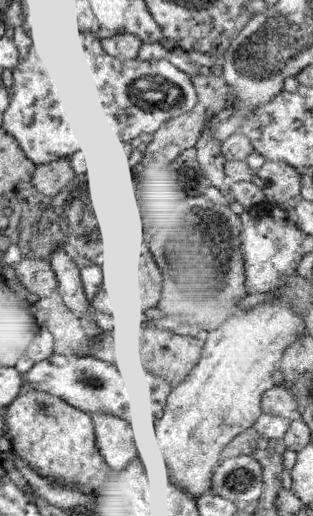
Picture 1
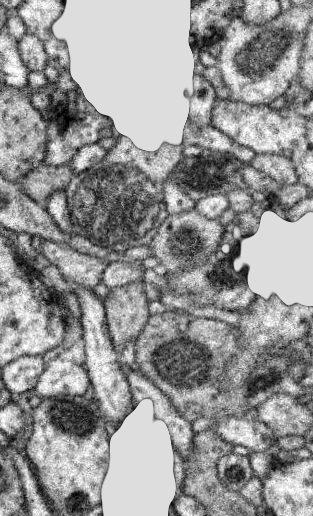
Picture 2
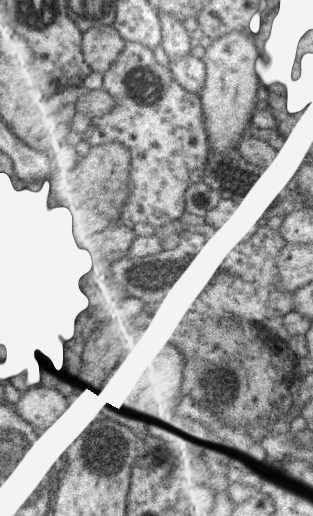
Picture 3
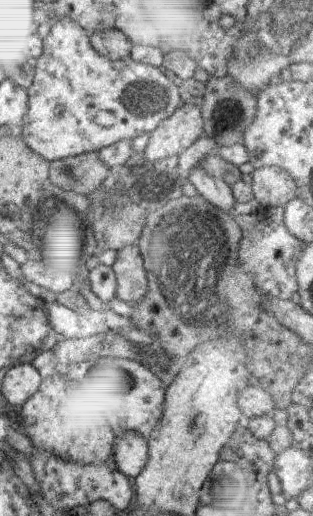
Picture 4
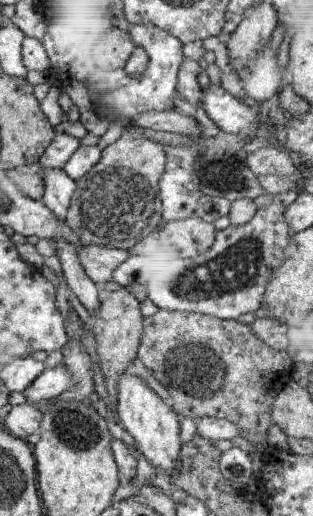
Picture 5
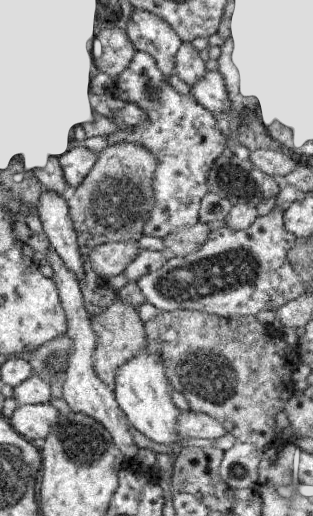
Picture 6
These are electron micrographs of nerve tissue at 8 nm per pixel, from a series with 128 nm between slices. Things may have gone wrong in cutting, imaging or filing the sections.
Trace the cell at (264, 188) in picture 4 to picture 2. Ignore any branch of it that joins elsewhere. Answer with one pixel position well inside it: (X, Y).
(280, 168)

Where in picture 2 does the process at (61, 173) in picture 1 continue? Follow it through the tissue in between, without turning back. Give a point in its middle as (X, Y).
(40, 184)

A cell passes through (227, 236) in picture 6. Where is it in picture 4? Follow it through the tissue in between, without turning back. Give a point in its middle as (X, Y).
(268, 251)

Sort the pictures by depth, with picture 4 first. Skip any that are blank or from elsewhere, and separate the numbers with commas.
4, 1, 2, 5, 6, 3

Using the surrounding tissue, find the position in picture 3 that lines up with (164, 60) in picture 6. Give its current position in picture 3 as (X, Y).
(151, 51)

